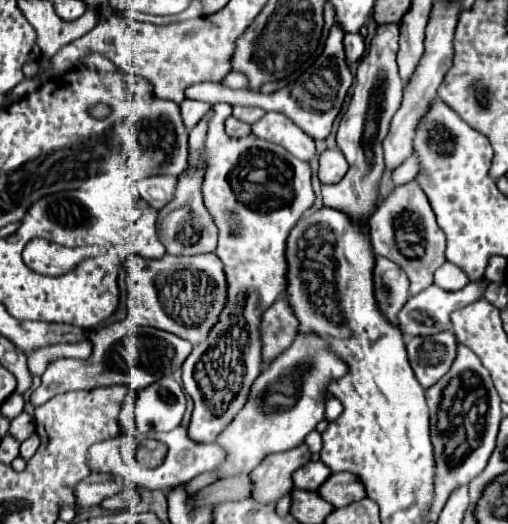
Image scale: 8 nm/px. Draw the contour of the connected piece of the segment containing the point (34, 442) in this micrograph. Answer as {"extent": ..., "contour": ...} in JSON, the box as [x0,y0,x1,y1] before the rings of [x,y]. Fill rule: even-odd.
{"extent":[22,433,40,457],"contour":[[[36,433],[30,435],[30,439],[22,441],[22,457],[32,457],[40,445],[40,437]]]}

